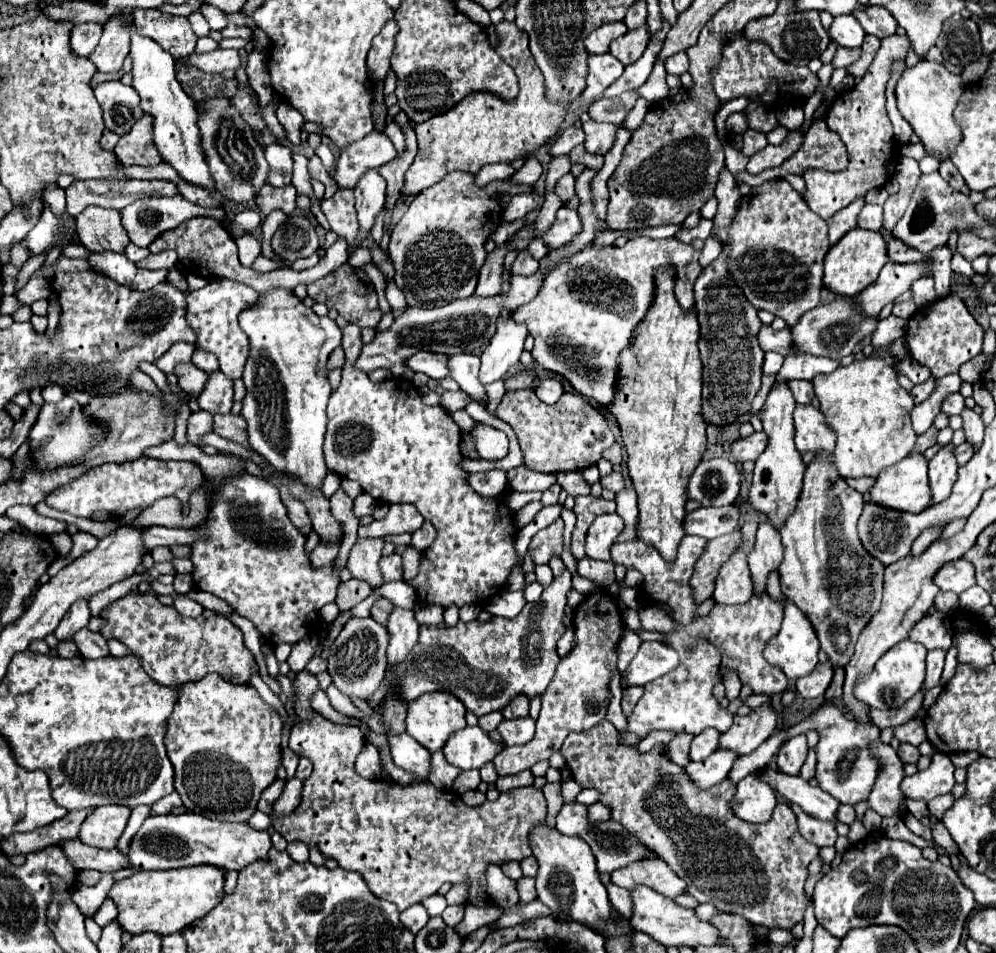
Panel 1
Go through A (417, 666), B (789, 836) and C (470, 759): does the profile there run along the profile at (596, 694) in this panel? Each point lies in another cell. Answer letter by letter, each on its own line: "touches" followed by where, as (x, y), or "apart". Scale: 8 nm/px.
A: touches (553, 677)
B: touches (580, 731)
C: touches (498, 753)

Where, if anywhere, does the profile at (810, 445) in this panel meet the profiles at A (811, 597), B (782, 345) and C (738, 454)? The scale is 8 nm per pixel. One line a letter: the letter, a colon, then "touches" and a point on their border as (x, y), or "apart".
A: touches (824, 450)
B: apart
C: apart

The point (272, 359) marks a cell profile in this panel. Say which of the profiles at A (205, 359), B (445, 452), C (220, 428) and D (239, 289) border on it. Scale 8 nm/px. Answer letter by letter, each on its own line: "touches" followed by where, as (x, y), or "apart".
A: apart
B: touches (324, 434)
C: touches (246, 430)
D: touches (245, 334)

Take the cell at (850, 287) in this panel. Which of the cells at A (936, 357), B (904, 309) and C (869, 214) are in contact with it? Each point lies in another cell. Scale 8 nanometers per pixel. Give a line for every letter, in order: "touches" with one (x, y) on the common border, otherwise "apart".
A: apart
B: apart
C: touches (867, 229)

